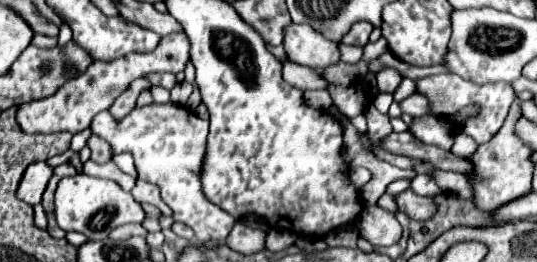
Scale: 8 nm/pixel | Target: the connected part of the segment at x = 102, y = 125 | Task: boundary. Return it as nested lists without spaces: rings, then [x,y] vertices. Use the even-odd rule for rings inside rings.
[[[150,103],[146,107],[134,107],[134,111],[124,119],[114,119],[108,111],[102,111],[94,117],[90,129],[110,145],[112,155],[132,153],[138,177],[160,187],[160,195],[172,209],[174,221],[192,227],[200,241],[224,241],[228,237],[234,227],[234,217],[206,201],[198,183],[198,169],[202,167],[208,137],[208,121],[174,103]]]

